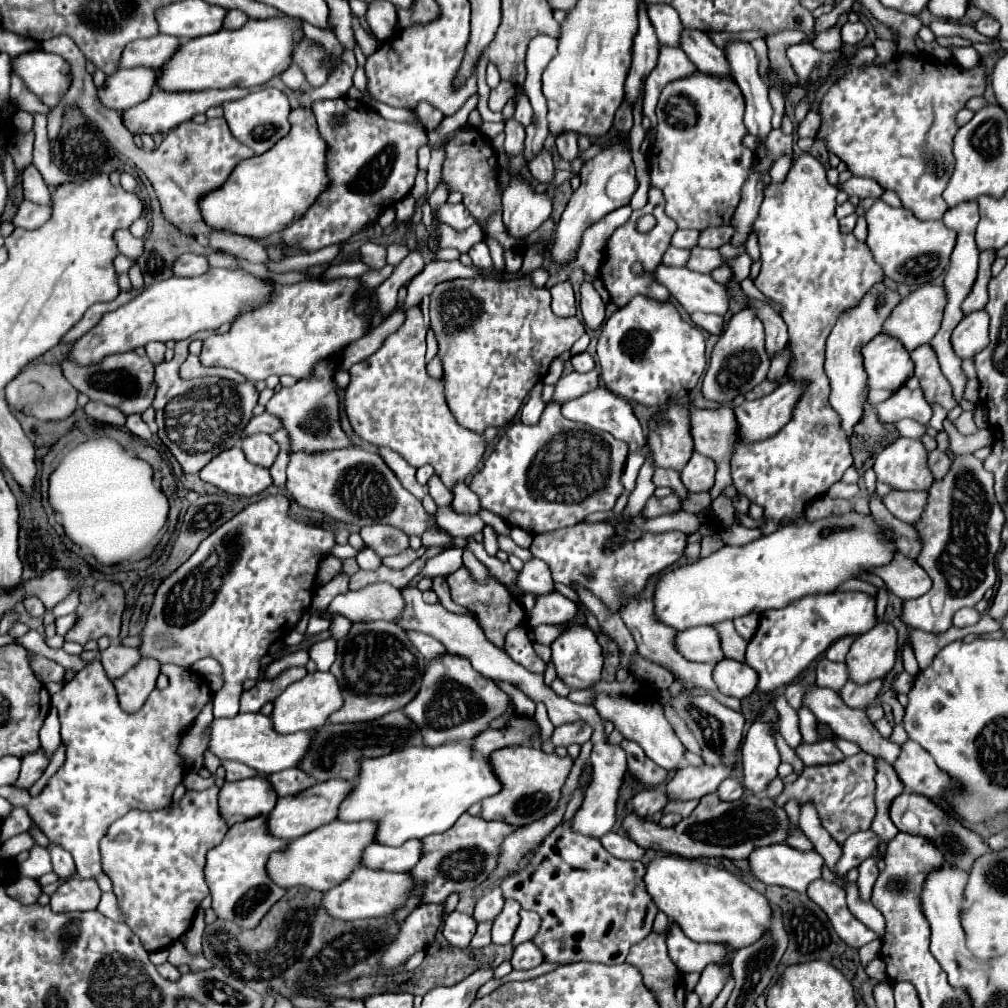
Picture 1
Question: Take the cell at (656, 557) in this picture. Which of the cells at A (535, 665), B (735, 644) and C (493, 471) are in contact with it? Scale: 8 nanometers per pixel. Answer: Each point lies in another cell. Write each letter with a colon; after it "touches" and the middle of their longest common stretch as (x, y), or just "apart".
A: apart
B: apart
C: touches (559, 528)

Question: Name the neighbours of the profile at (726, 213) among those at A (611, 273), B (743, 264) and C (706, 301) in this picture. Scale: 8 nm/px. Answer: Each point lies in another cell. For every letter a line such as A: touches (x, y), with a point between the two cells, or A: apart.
A: touches (664, 206)
B: apart
C: apart

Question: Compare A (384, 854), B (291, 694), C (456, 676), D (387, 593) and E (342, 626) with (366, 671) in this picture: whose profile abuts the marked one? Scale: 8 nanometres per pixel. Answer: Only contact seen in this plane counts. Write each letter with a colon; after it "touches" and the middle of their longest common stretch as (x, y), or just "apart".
A: apart
B: touches (341, 693)
C: touches (420, 685)
D: touches (372, 621)
E: touches (347, 634)

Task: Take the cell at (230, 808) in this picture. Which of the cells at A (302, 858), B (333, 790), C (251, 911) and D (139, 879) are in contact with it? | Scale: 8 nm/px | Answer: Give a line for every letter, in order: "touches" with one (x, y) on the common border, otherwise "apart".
A: apart
B: touches (273, 808)
C: touches (247, 819)
D: touches (219, 810)

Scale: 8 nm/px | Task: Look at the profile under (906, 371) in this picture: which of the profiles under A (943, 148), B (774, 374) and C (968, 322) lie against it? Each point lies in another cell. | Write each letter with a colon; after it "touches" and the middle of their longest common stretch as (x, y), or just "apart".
A: apart
B: apart
C: apart

